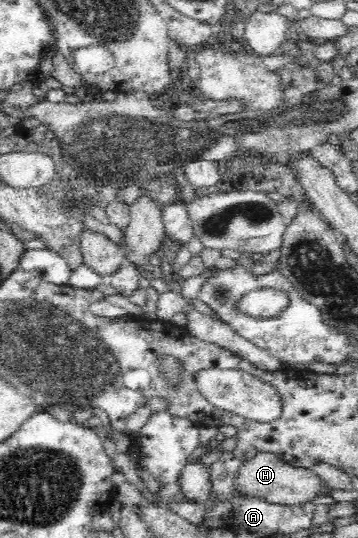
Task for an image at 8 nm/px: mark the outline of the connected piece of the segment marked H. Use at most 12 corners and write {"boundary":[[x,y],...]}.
{"boundary":[[271,452],[245,460],[233,488],[284,505],[333,489],[312,468]]}

